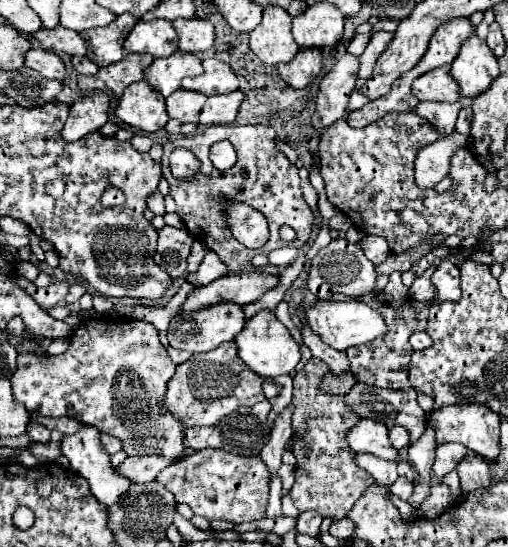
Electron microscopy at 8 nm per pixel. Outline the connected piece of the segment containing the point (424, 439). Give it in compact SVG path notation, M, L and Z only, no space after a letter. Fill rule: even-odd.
M430 426L424 430L420 440L408 448L408 460L414 464L418 472L418 484L414 488L414 494L408 498L408 502L414 508L418 508L426 498L426 494L430 492L430 480L432 480L430 466L434 462L434 450L436 450L436 442L434 442L434 430L430 430Z

